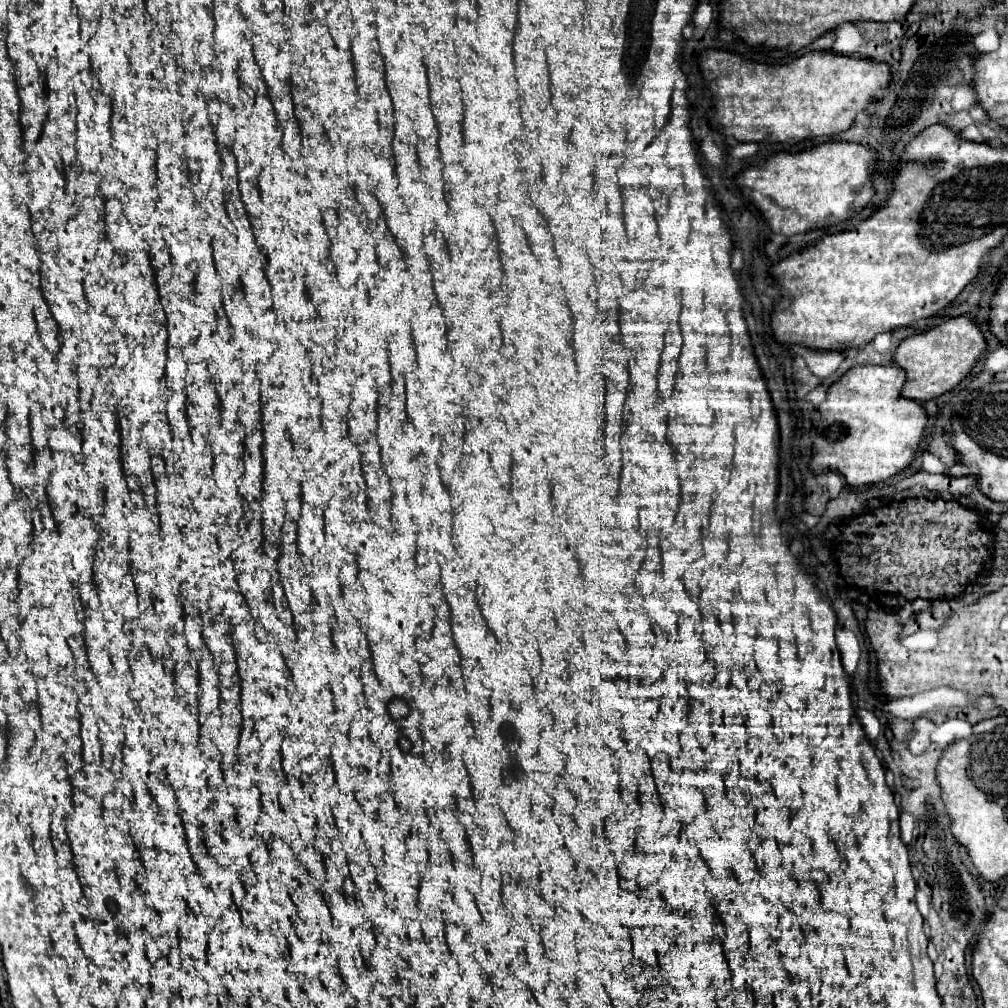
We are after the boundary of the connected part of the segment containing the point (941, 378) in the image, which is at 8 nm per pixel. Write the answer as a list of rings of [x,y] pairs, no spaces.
[[[967,316],[951,318],[939,326],[929,328],[923,334],[905,338],[893,352],[893,364],[903,368],[907,376],[901,396],[923,402],[949,392],[969,374],[969,370],[975,366],[975,362],[985,350],[987,344],[981,336],[981,330]]]

